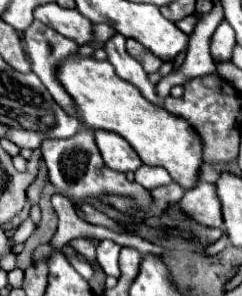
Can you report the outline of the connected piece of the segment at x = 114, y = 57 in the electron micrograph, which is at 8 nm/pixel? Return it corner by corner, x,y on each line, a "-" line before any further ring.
114,33
112,39
108,39
108,43
104,47
110,47
110,45
112,45
112,51
106,51
106,55
108,55
108,61
112,63
116,75
122,77
124,81
136,85
148,101
152,101
152,103
162,107
162,99
156,97
154,85
148,81
148,75
144,73
140,63
126,51
126,47
124,47
126,45
126,37
120,35
120,33

